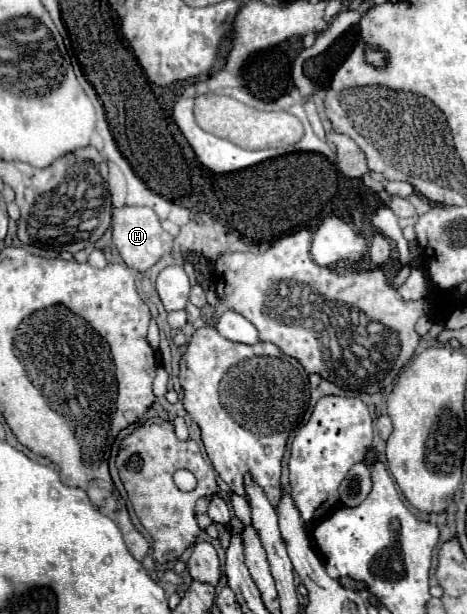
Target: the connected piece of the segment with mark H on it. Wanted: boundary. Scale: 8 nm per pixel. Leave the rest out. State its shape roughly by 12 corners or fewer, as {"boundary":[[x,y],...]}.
{"boundary":[[151,208],[113,210],[113,244],[145,272],[173,238]]}

